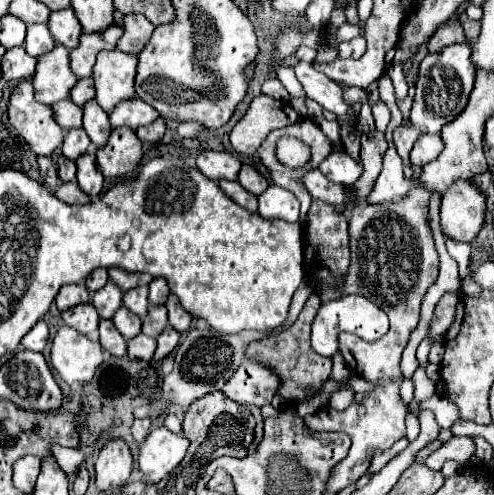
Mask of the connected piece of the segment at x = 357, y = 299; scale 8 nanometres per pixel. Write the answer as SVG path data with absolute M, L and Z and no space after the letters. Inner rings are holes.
M343 296L339 300L323 304L321 310L317 312L311 330L311 346L317 354L331 358L339 350L339 338L337 338L339 332L347 330L359 334L363 340L377 340L387 332L387 328L389 328L389 320L381 308L377 308L363 296Z

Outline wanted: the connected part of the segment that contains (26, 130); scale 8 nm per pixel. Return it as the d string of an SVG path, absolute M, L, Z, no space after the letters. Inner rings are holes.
M21 80L9 96L9 122L37 156L51 156L63 142L63 130L53 120L49 106L33 98L31 80Z

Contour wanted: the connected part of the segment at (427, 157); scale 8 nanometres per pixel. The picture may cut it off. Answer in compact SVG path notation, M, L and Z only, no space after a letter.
M435 134L435 136L421 136L415 142L413 150L411 150L411 156L409 156L411 166L423 166L423 164L435 160L439 156L439 152L441 152L439 134Z

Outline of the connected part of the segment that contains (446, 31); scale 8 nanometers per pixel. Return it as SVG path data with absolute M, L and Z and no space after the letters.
M459 20L455 22L445 22L443 26L439 26L439 30L433 34L433 38L427 44L427 52L429 54L437 54L441 52L445 46L449 44L467 44L469 38L463 30L463 24Z

